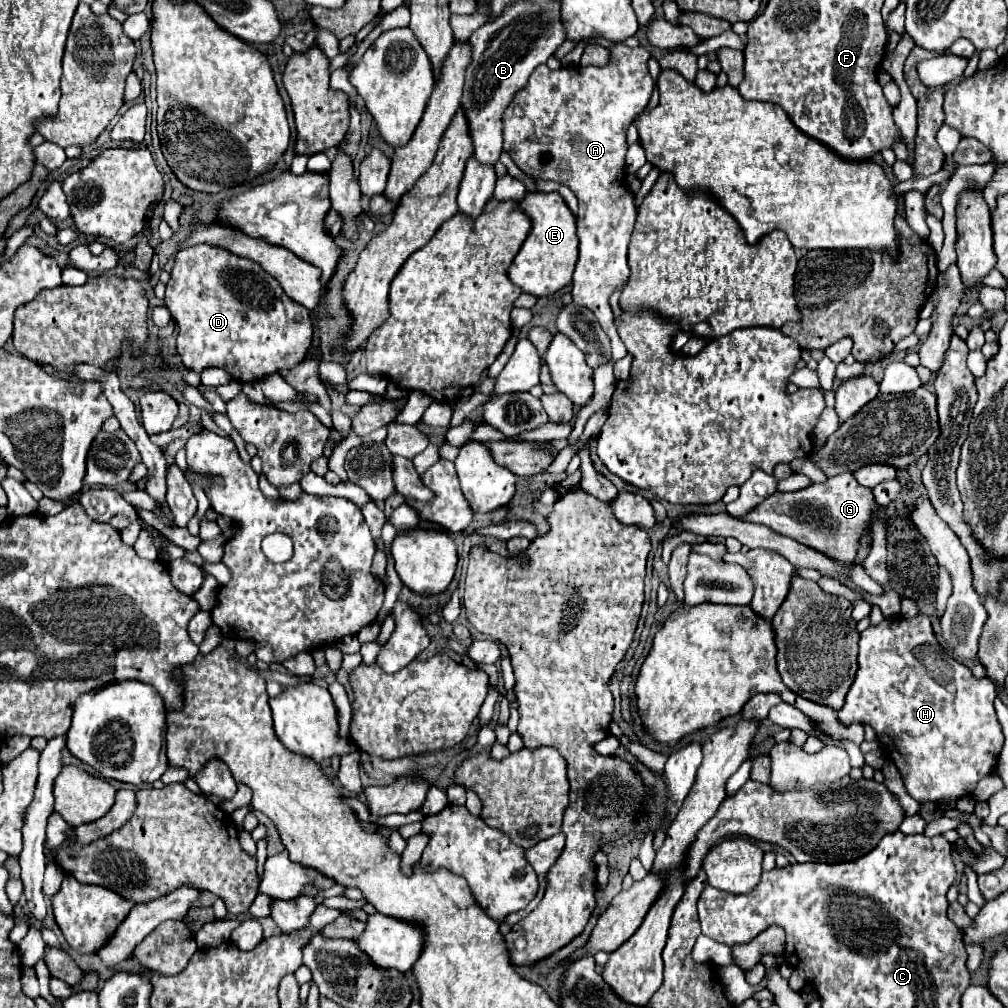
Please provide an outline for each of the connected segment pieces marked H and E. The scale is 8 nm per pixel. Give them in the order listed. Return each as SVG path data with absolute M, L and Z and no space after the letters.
M926 614L918 616L918 618L884 618L878 626L868 626L862 634L860 634L860 650L858 650L858 672L856 672L856 678L850 686L850 692L846 694L846 704L842 706L842 710L838 712L840 716L840 722L842 724L852 724L852 722L860 722L860 724L870 724L876 734L878 734L878 742L882 746L882 750L886 752L886 756L898 766L900 774L902 774L902 780L904 780L904 786L908 790L908 794L918 800L918 802L934 802L938 804L940 800L944 798L964 798L964 796L970 796L976 782L982 780L984 776L988 776L994 766L996 766L996 756L1002 748L1002 742L1004 742L1004 736L1002 736L1002 728L998 724L998 718L996 718L996 712L994 712L994 698L996 698L996 688L994 684L988 680L988 678L974 678L970 668L966 668L964 664L956 662L956 666L950 664L950 656L940 648L940 644L936 642L934 634L932 634L932 626L930 626L930 618Z
M526 192L516 208L530 218L532 228L514 262L510 264L508 276L532 296L554 294L572 282L572 272L578 260L576 218L558 192Z

